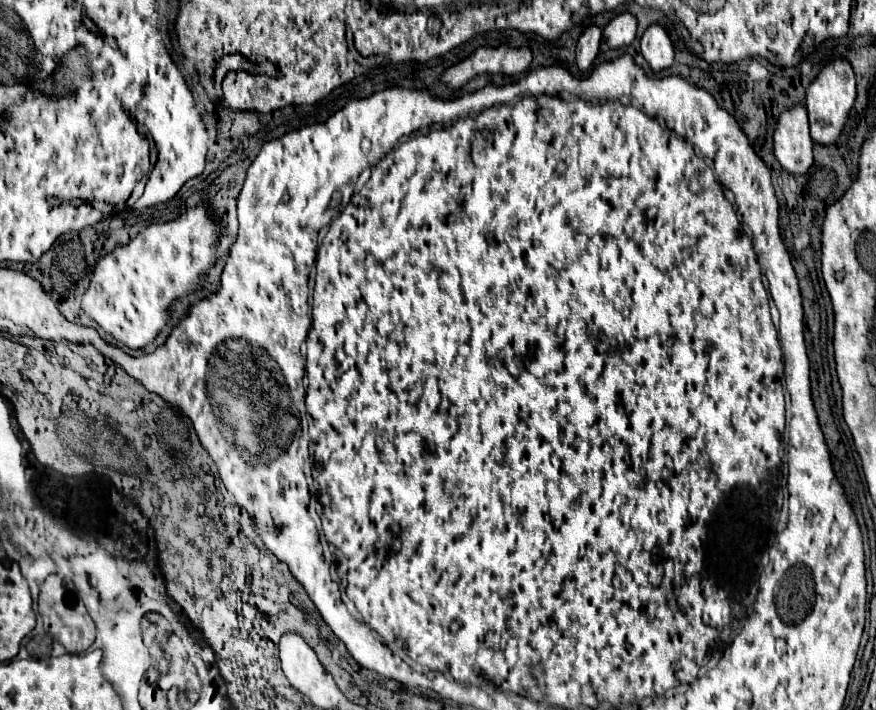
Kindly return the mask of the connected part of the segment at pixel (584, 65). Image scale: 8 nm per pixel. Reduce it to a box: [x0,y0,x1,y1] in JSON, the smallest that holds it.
[576,24,602,70]

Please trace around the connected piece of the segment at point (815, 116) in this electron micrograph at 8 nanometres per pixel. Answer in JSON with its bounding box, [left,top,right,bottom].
[806,58,856,144]

